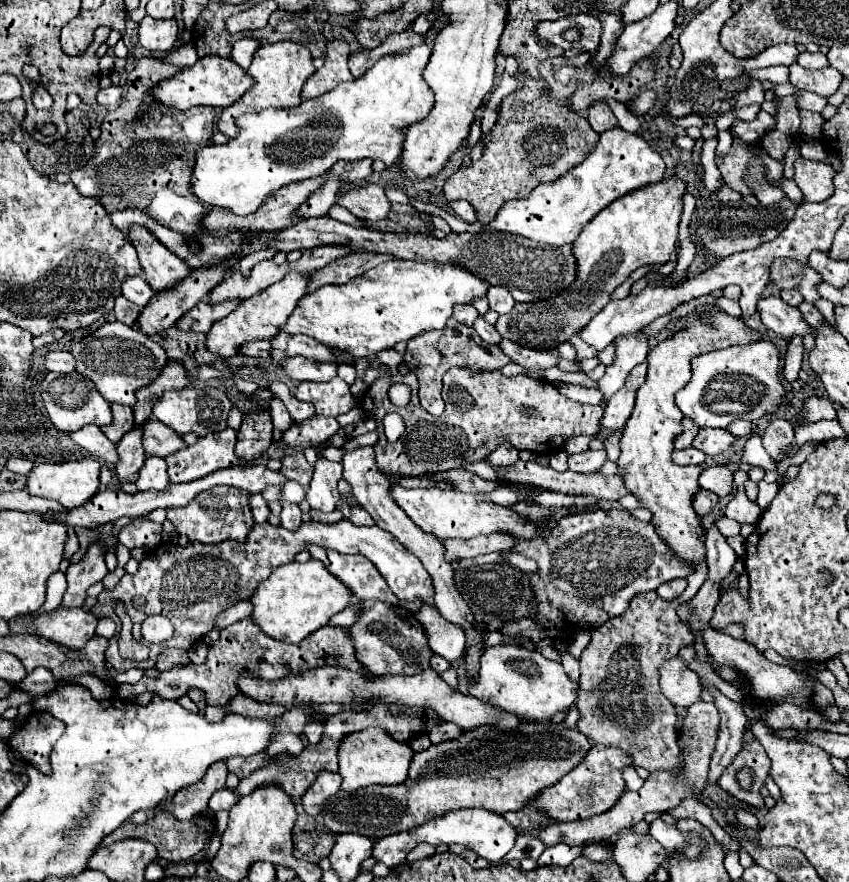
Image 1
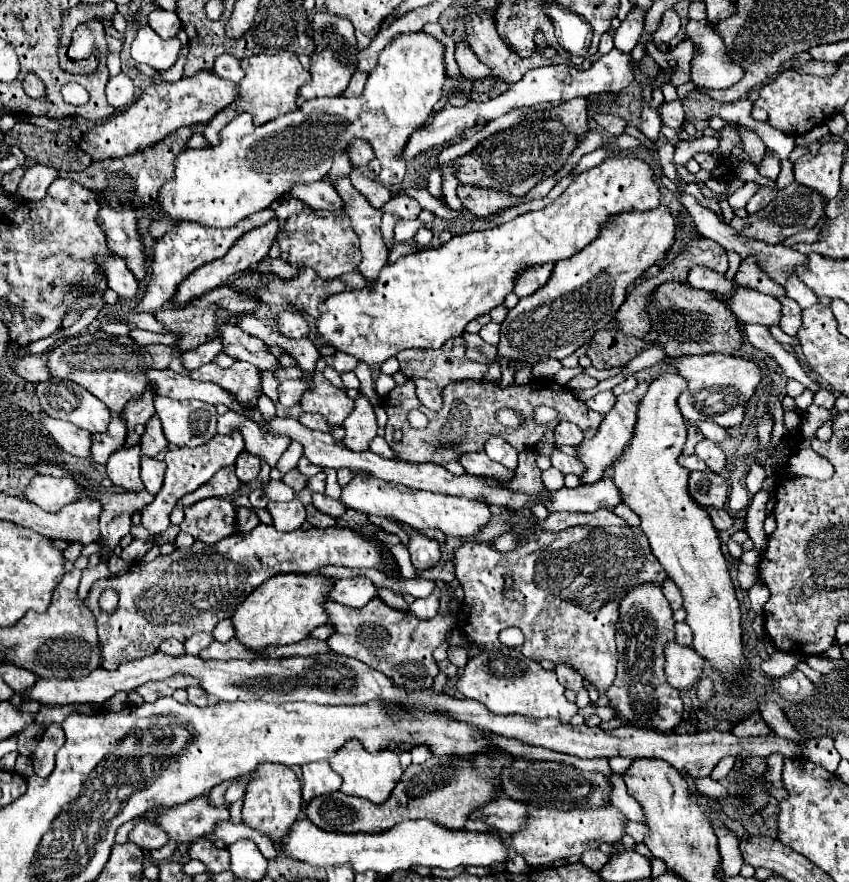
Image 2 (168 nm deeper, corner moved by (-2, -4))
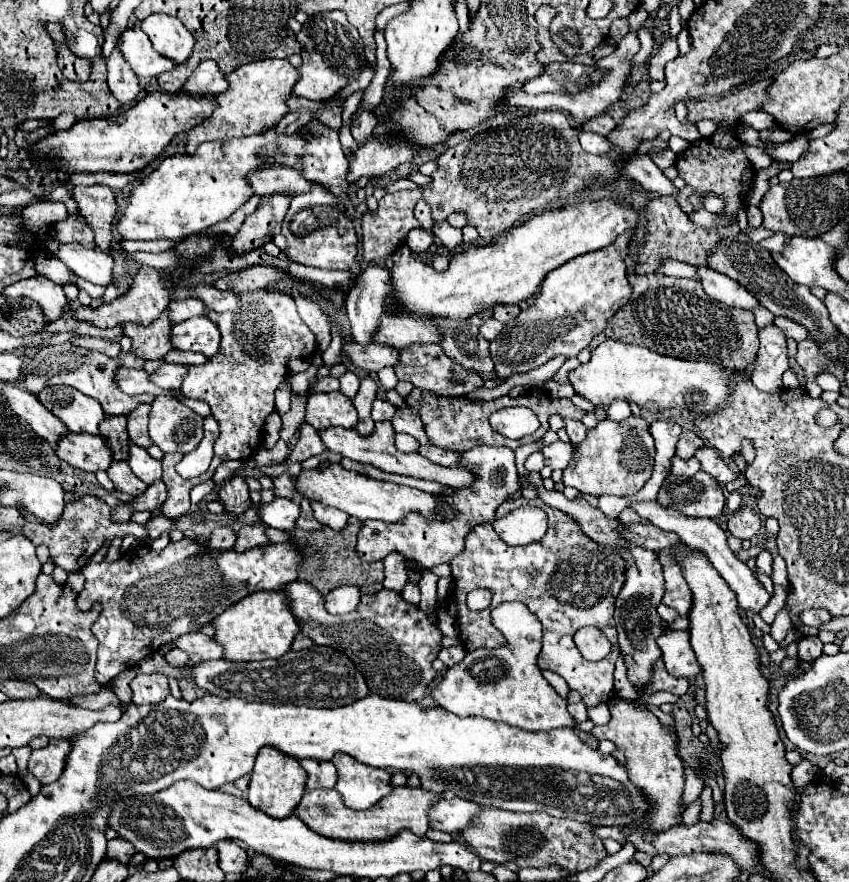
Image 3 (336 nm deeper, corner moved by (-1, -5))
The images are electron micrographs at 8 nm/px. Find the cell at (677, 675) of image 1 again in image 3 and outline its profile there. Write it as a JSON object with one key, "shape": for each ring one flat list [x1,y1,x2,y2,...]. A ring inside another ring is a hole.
{"shape":[[668,630,658,636,658,646,662,650,662,660,666,662,668,672,680,678,694,678,700,674,700,664,690,648,690,634,688,630]]}

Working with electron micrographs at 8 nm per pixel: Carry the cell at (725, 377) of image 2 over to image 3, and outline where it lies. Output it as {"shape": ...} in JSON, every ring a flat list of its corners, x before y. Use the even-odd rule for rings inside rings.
{"shape":[[616,340,602,342,592,352,592,360,574,368,568,374,568,380,576,394,590,400,596,408,608,406,612,400,626,400,650,412,680,408,694,414,710,414,720,410,730,392,730,374,718,364,670,358,636,344,622,344]]}

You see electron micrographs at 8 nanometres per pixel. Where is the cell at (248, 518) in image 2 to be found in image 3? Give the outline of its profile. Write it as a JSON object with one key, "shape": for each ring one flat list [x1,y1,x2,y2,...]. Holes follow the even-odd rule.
{"shape":[[216,528,206,546,216,552,226,552,234,546,234,542,236,542,236,534,230,528]]}

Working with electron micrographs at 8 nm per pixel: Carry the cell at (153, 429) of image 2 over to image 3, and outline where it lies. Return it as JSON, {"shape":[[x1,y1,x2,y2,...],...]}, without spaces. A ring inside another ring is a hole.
{"shape":[[140,404,128,414,128,436,134,444,142,448,152,446,152,440,148,436,148,412,150,412,150,404]]}

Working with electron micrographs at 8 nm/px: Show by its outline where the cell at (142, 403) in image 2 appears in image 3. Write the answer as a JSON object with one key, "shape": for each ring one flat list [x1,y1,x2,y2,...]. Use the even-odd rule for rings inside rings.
{"shape":[[106,416,100,422,100,436,112,448,112,460,128,458,128,432,126,432,126,416]]}

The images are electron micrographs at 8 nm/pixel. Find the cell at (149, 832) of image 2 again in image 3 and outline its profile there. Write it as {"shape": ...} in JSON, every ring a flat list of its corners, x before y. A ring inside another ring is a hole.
{"shape":[[114,838,114,840,108,840,108,848,106,848,106,858,112,858,112,860,120,860,120,862,128,862,130,856,134,854,136,850,126,842,126,840,120,840,120,838]]}

